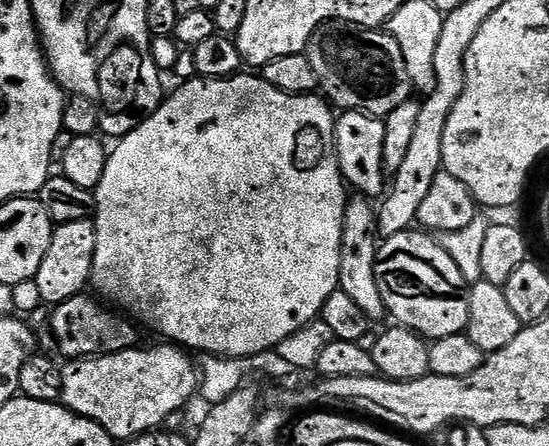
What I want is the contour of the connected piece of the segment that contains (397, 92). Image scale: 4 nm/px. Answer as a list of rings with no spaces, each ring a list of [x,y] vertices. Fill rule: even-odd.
[[[321,22],[312,32],[310,42],[304,51],[307,60],[316,72],[318,90],[328,99],[331,107],[339,111],[361,110],[363,114],[373,114],[375,118],[385,119],[400,104],[411,101],[412,87],[408,76],[408,64],[400,53],[400,44],[385,29],[368,26],[355,26],[348,22]]]

